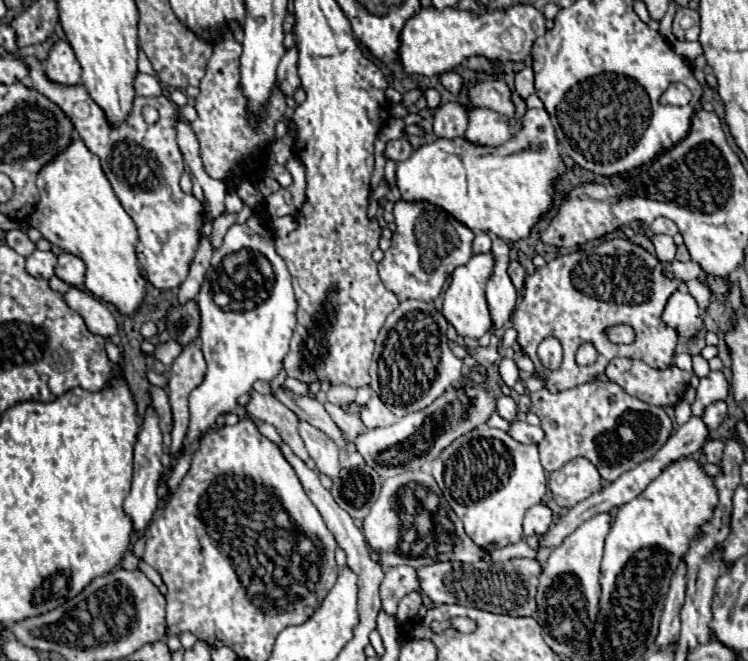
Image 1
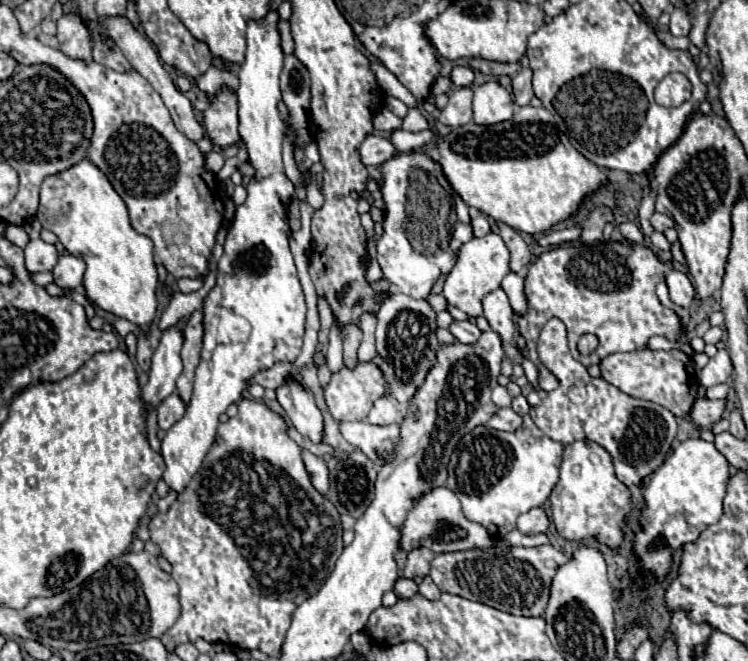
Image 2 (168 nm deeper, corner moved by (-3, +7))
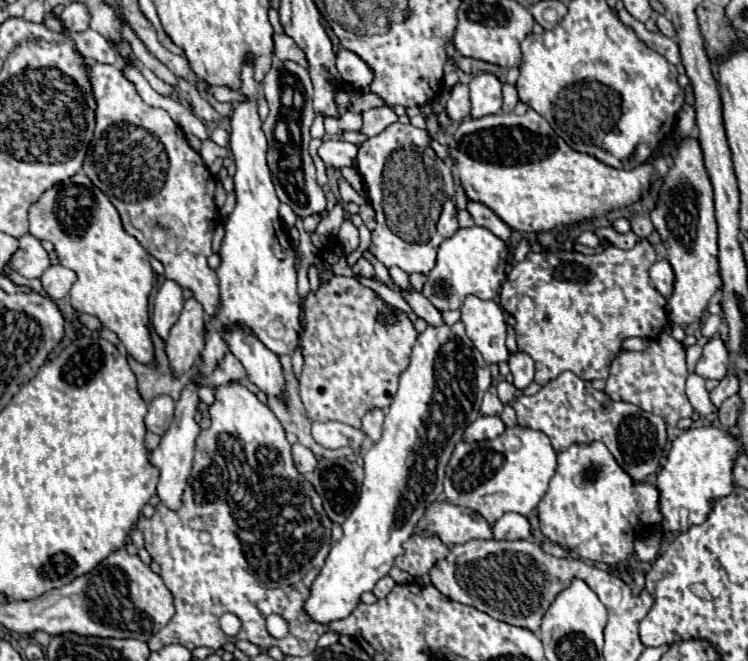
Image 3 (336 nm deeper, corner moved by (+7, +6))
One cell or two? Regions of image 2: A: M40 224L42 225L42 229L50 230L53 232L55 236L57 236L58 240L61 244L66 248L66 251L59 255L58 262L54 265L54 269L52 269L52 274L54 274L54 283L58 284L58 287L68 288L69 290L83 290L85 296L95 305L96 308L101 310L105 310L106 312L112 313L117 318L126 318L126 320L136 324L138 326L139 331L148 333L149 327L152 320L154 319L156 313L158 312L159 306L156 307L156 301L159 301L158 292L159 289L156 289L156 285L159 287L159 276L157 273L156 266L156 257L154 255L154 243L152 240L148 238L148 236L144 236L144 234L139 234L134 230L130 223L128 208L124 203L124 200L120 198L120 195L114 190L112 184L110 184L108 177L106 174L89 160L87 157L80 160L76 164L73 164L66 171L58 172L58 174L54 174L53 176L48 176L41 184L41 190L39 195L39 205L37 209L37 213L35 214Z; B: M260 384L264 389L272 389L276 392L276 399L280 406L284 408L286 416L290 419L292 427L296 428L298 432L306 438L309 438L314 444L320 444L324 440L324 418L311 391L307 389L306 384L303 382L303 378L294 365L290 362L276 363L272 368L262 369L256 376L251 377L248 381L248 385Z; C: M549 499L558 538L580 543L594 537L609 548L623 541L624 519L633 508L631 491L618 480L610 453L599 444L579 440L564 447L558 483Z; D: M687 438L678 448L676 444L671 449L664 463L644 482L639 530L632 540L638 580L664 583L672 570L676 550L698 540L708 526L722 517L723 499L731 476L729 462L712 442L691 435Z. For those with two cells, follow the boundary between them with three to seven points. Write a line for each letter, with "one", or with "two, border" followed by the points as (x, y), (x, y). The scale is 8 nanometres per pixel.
A: two, border (66, 251), (79, 257), (85, 263), (82, 289)
B: two, border (306, 389), (293, 377), (288, 377), (276, 390)
C: one
D: one

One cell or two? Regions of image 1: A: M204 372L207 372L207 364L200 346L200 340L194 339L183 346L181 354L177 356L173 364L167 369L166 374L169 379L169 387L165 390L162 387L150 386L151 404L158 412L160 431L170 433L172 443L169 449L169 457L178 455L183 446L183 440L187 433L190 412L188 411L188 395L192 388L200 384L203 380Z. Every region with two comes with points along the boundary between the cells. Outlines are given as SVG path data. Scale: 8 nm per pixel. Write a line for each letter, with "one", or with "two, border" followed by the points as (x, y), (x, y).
A: two, border (166, 390), (172, 418), (170, 433)

